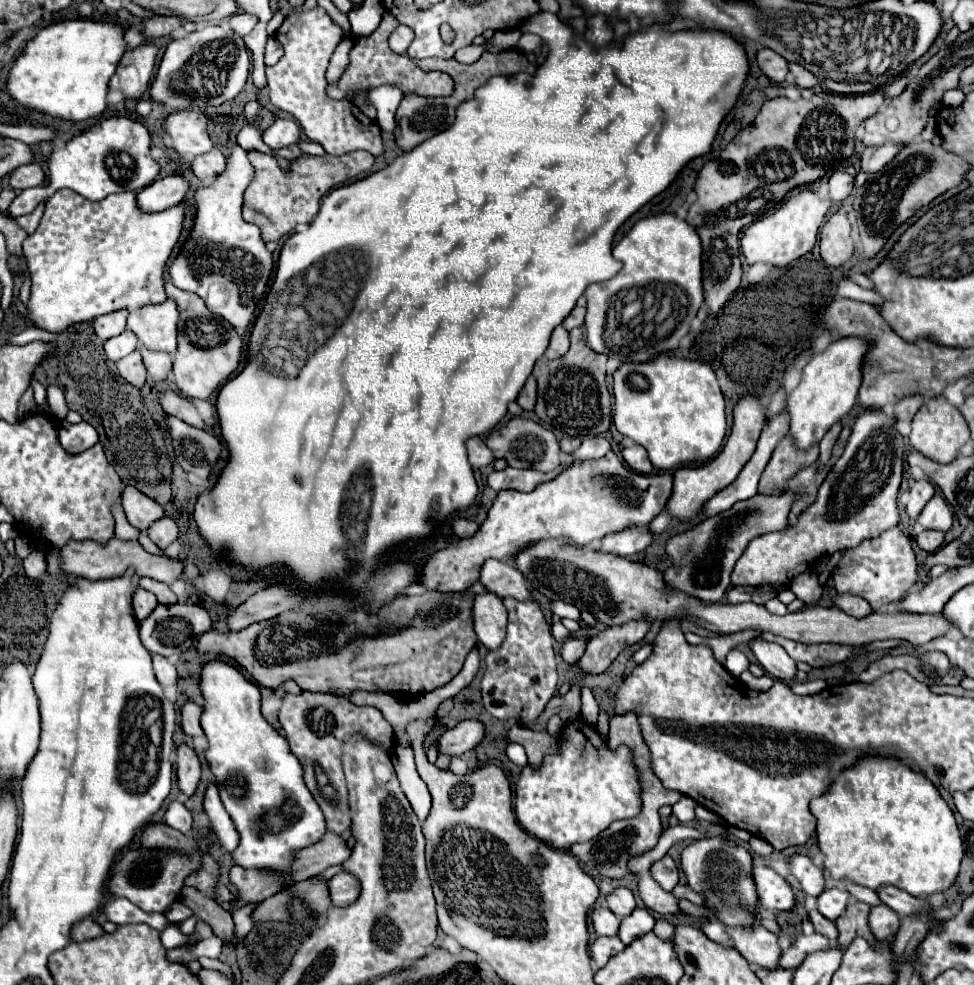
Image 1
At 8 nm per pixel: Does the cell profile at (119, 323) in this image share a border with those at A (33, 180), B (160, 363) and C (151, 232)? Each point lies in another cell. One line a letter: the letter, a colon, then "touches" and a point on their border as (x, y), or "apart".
A: apart
B: apart
C: touches (110, 311)

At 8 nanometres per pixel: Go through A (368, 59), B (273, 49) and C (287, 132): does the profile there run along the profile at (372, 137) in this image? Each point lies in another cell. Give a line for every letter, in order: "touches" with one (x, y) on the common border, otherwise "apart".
A: touches (333, 98)
B: touches (281, 47)
C: touches (298, 124)

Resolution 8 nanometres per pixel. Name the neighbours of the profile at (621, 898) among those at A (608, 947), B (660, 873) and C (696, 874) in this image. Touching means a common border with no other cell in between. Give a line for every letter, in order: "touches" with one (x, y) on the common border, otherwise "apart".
A: apart
B: apart
C: apart

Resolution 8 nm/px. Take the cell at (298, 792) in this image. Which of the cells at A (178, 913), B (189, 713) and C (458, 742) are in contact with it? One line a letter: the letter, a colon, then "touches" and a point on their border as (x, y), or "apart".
A: apart
B: touches (200, 721)
C: apart

